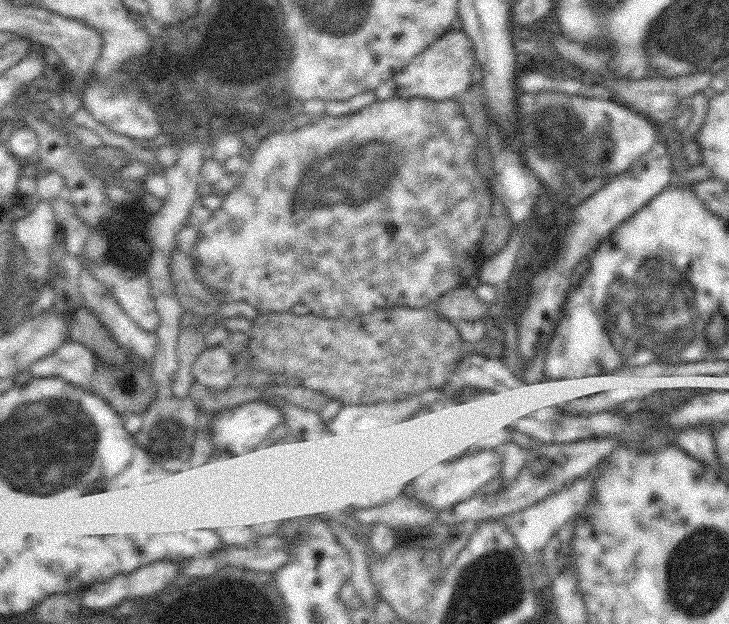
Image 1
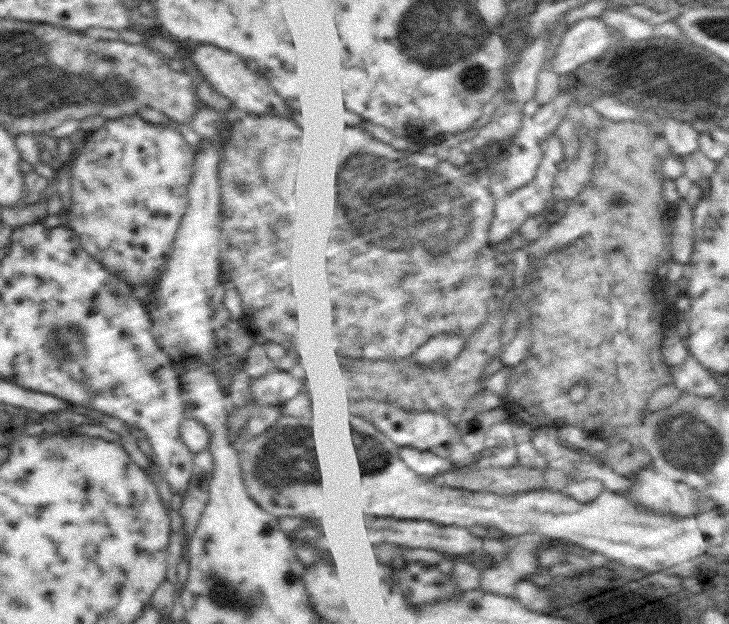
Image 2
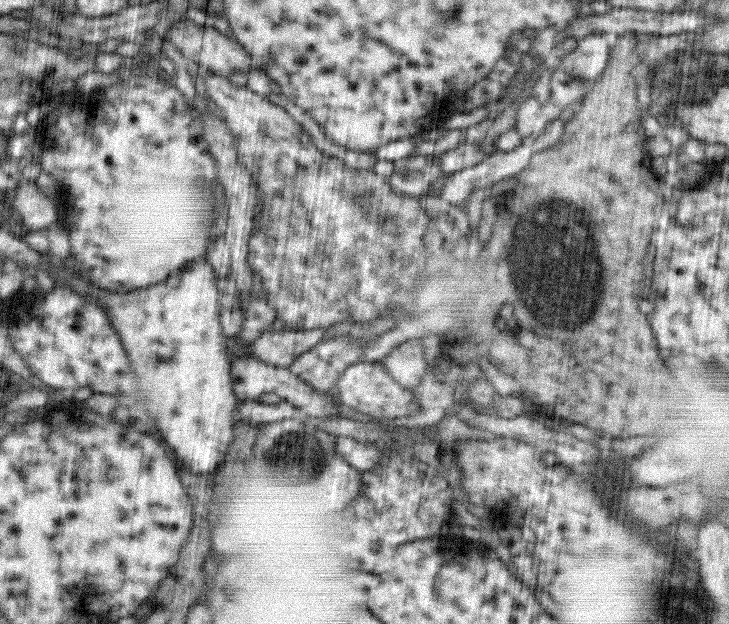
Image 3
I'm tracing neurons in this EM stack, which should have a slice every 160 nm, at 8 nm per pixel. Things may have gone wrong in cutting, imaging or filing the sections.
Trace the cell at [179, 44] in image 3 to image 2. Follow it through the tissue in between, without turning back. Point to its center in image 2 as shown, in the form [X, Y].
[229, 74]

